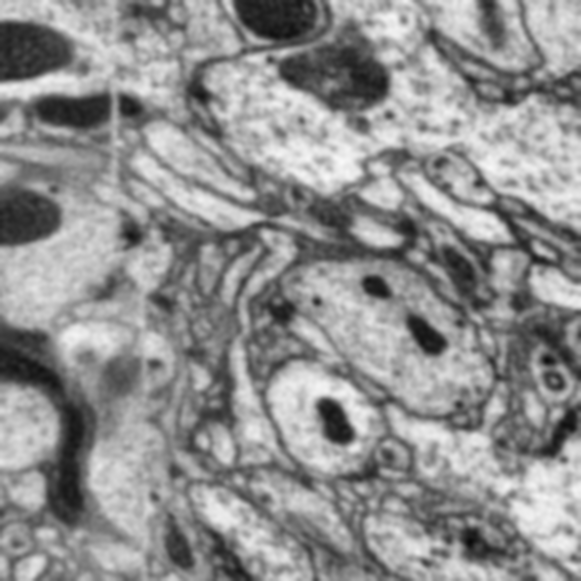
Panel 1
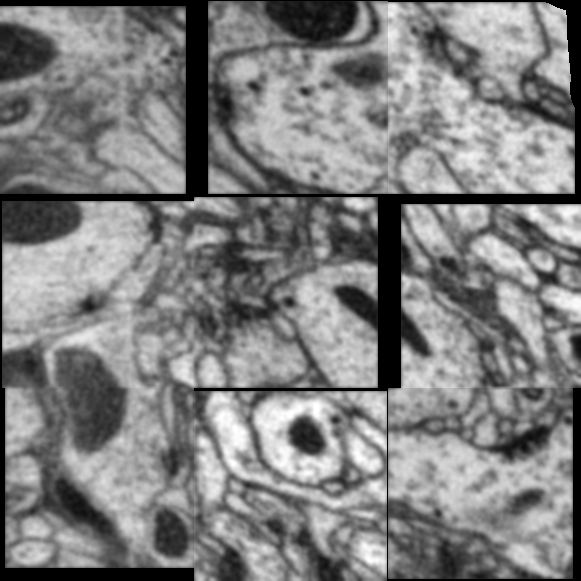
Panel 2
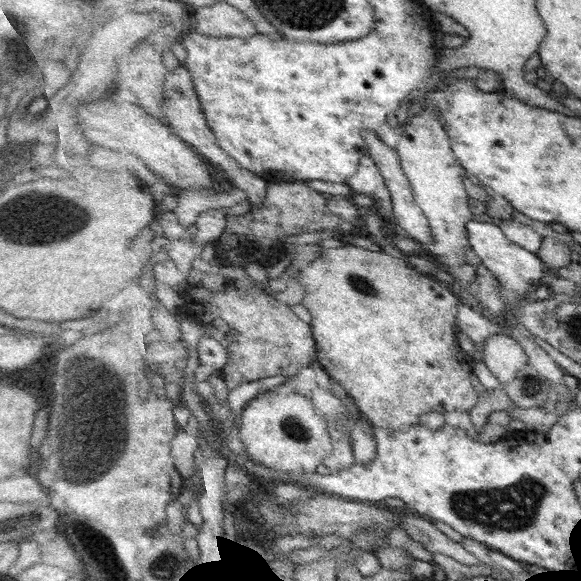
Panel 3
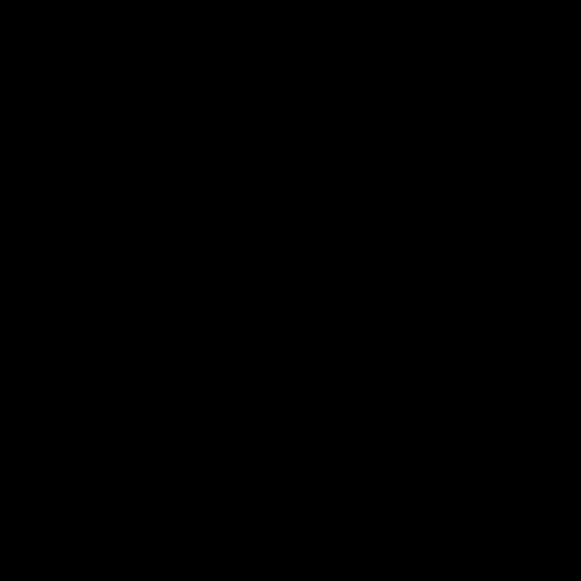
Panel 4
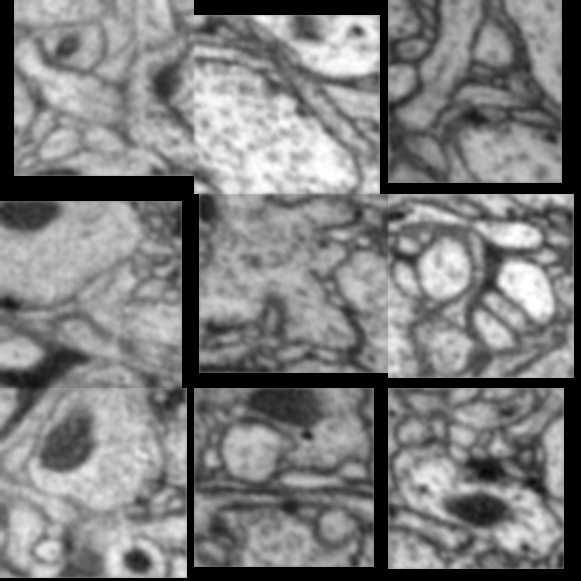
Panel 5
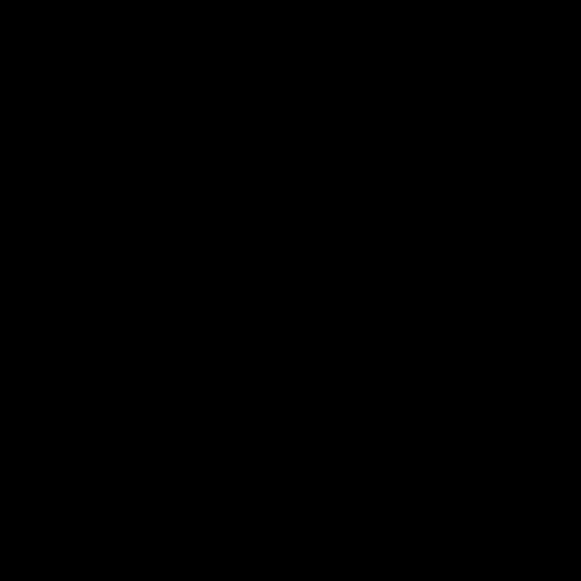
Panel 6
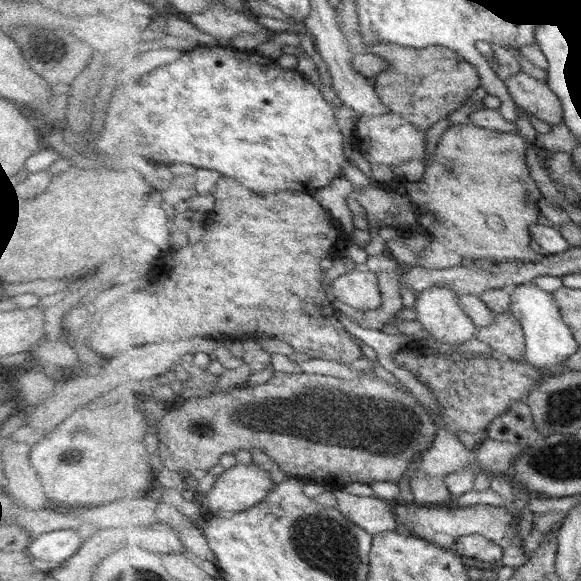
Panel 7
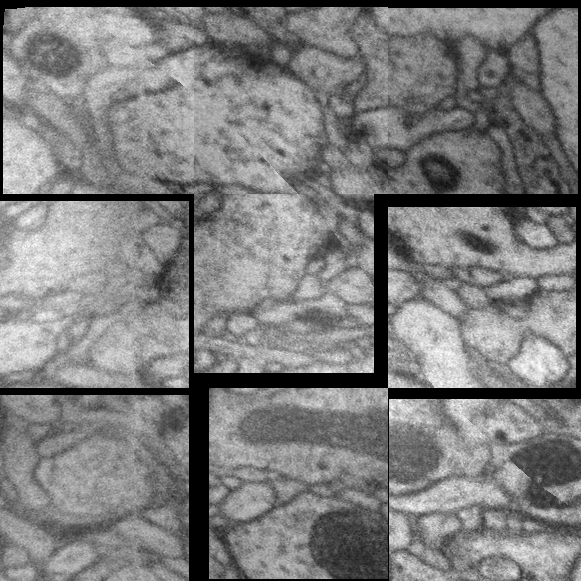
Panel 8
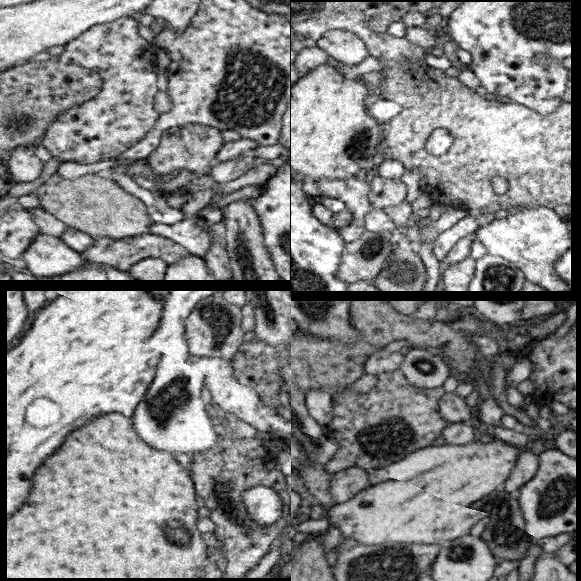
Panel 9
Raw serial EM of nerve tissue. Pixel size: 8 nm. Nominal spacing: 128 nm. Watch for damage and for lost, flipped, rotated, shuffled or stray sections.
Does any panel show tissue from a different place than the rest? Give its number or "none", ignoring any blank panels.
9

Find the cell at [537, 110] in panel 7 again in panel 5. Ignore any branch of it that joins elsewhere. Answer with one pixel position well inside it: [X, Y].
[494, 48]

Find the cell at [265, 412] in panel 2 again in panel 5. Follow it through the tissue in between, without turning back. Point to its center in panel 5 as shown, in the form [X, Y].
[253, 451]

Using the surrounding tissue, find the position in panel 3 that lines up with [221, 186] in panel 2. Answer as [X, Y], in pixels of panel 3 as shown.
[202, 174]

